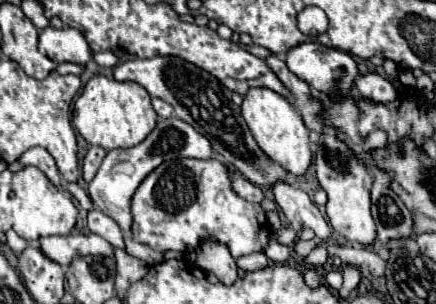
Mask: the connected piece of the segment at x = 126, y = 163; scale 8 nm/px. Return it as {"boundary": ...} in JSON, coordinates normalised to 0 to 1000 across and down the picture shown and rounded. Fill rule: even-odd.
{"boundary":[[[408,385],[362,391],[353,431],[321,477],[298,484],[298,490],[257,490],[257,497],[248,497],[248,510],[239,516],[220,582],[202,609],[202,635],[206,635],[211,668],[234,701],[257,714],[289,773],[298,773],[298,740],[303,740],[298,655],[303,655],[303,635],[312,628],[312,615],[321,609],[321,595],[349,556],[358,556],[367,536],[404,523],[404,516],[486,523],[486,510],[491,510],[491,490],[482,477],[482,464],[468,444],[459,444],[440,411],[431,411],[427,398],[417,398]]]}

